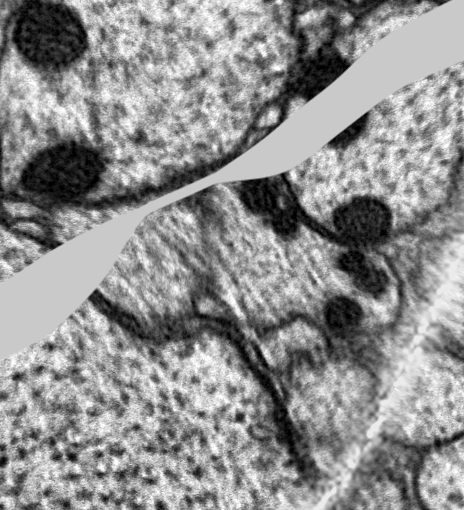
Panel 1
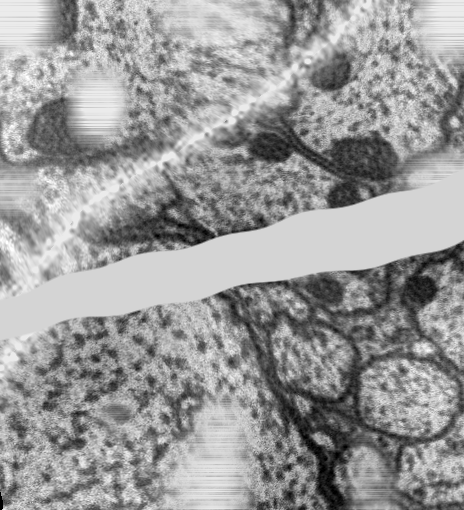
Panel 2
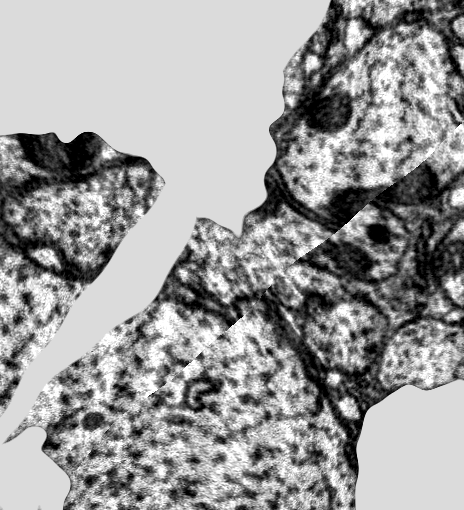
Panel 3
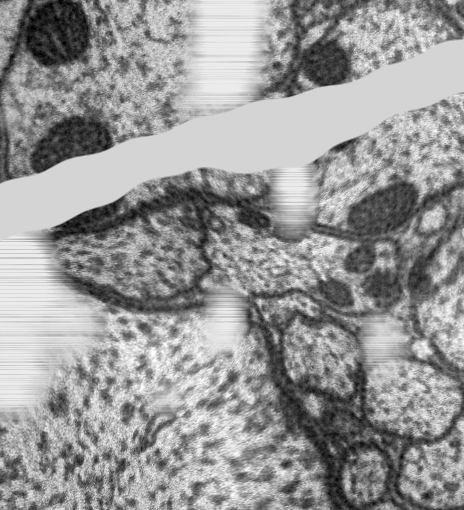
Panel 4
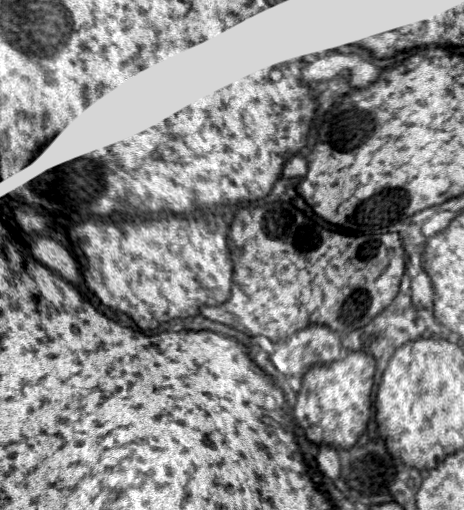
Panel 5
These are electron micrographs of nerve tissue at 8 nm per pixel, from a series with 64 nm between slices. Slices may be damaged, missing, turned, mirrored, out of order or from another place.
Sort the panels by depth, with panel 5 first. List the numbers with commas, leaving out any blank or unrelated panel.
5, 1, 4, 2, 3

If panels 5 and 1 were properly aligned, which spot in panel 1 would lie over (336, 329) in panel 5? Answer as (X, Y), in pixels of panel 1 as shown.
(324, 334)

